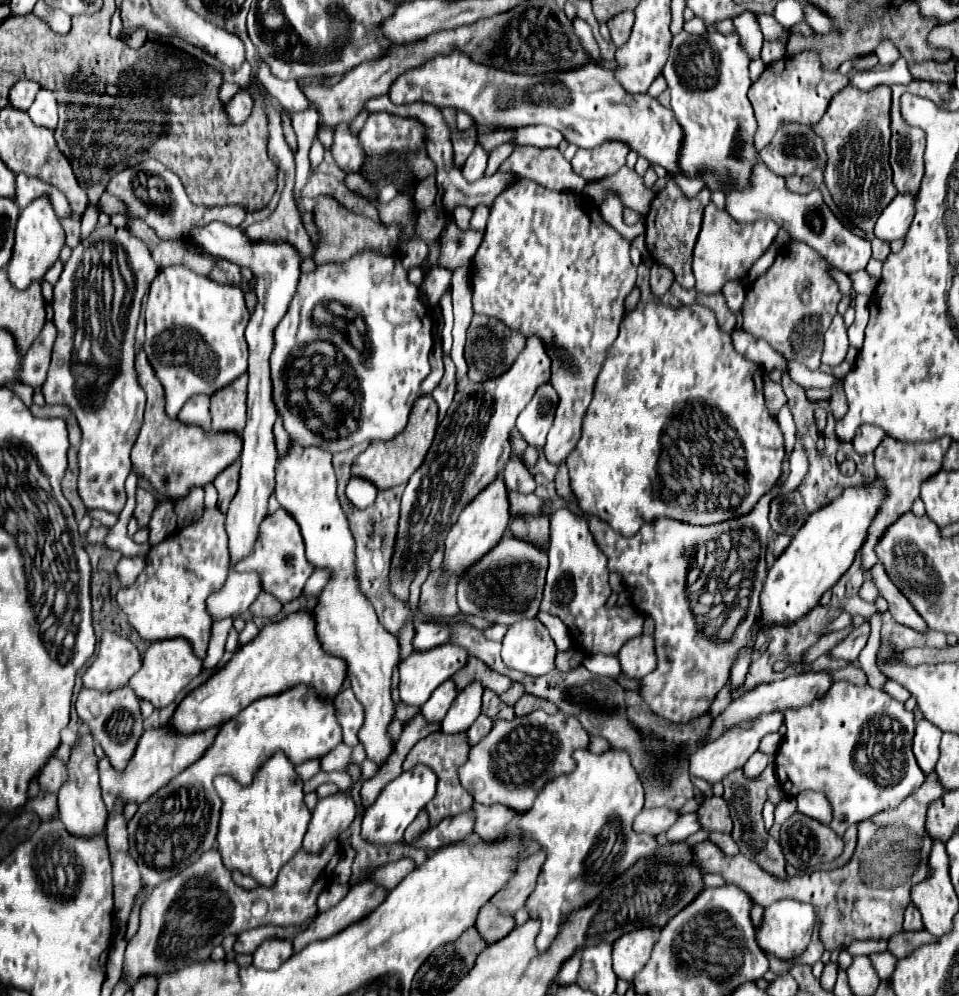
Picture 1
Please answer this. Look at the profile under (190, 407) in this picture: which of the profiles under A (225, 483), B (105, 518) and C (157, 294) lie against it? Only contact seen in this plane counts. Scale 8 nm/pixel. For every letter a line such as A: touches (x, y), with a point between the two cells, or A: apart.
A: apart
B: apart
C: touches (189, 398)

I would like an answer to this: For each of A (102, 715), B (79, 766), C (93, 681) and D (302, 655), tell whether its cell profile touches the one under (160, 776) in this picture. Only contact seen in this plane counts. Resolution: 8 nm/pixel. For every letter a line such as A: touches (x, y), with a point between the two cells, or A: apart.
A: touches (130, 756)
B: touches (100, 788)
C: apart
D: touches (189, 734)

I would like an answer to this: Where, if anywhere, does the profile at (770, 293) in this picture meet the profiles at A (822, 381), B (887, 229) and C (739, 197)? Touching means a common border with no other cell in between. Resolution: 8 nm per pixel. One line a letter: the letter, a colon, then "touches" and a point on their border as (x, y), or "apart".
A: touches (803, 365)
B: apart
C: touches (813, 250)

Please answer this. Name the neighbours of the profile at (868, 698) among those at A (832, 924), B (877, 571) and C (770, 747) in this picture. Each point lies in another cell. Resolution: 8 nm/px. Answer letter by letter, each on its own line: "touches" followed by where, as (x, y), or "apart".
A: touches (899, 803)
B: apart
C: touches (778, 746)

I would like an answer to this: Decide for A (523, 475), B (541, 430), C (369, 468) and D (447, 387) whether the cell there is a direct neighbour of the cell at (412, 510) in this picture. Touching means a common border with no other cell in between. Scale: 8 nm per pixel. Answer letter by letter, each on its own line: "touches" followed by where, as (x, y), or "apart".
A: touches (505, 465)
B: touches (525, 407)
C: touches (425, 455)
D: touches (449, 405)

